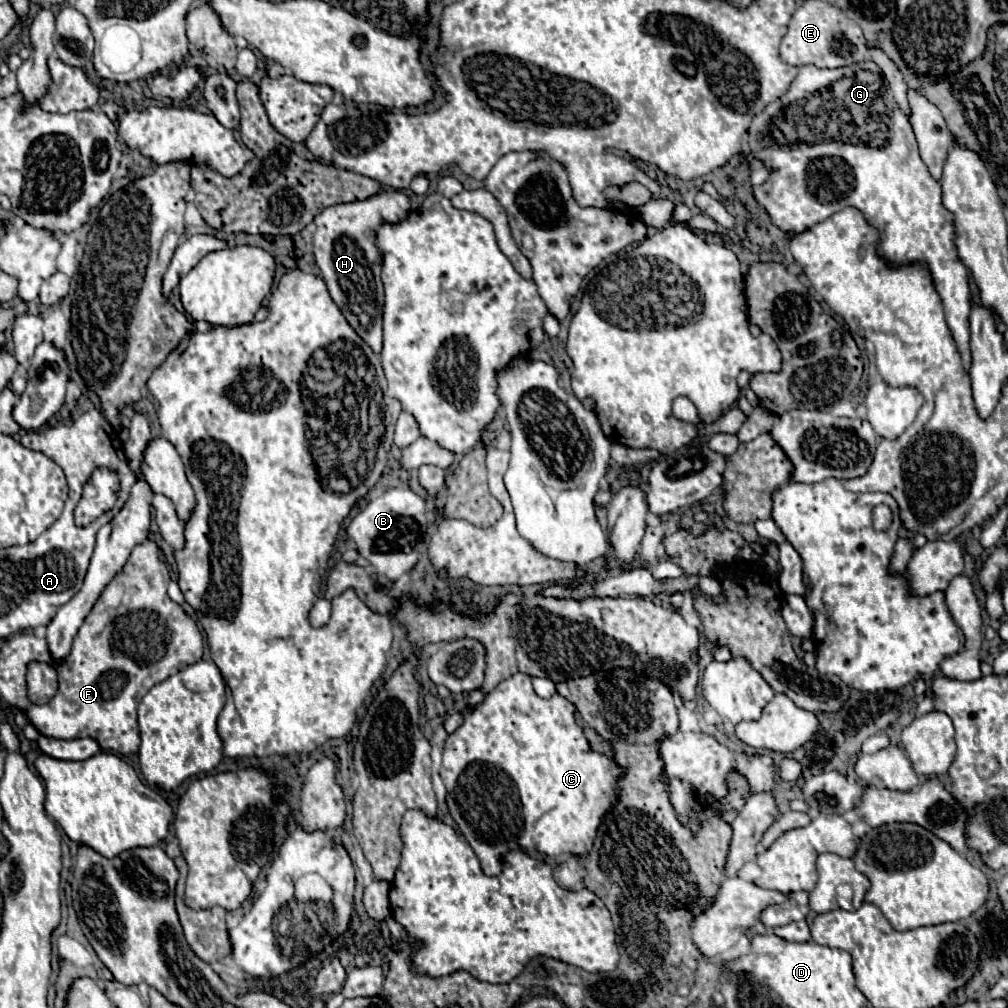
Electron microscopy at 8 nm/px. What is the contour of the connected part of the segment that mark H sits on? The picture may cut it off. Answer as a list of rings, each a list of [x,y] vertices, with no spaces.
[[[384,190],[368,200],[336,204],[314,218],[314,256],[332,300],[354,328],[354,332],[376,352],[382,350],[382,306],[384,290],[380,280],[382,256],[376,250],[376,230],[382,222],[400,222],[410,212],[410,198],[402,190]]]

